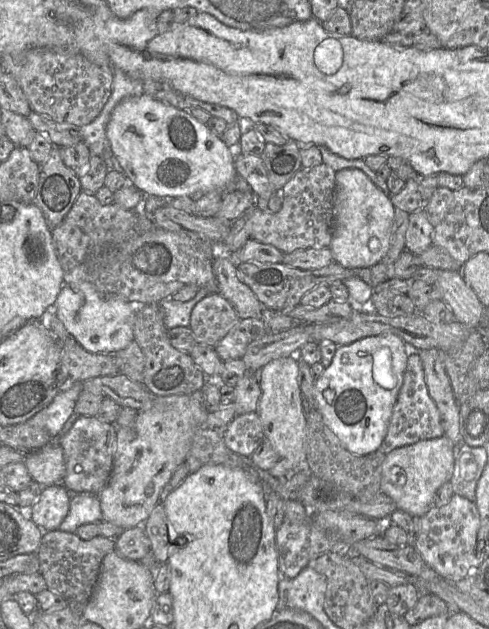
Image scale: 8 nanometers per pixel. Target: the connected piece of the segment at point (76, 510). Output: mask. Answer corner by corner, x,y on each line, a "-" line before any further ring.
82,492
72,494
70,497
70,508
67,516
59,526
60,531
75,533
76,530
88,523
98,523
102,520
102,511
98,495

